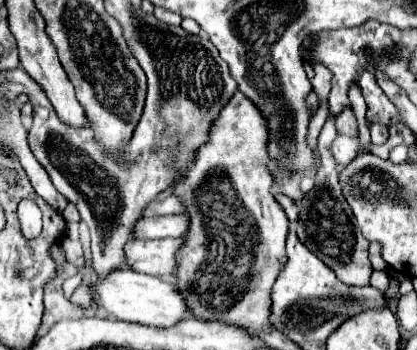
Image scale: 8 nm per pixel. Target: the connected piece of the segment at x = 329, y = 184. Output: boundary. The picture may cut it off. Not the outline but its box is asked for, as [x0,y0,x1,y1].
[298,119,372,287]

